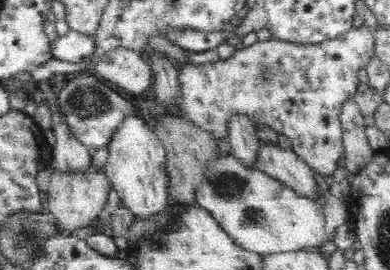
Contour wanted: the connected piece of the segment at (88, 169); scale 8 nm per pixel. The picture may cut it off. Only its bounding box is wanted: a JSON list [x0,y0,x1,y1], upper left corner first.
[46,160,112,236]

